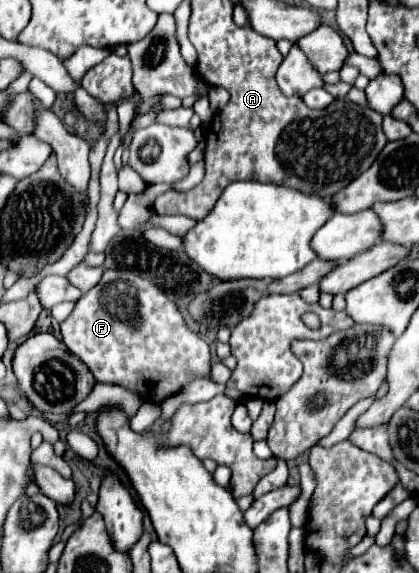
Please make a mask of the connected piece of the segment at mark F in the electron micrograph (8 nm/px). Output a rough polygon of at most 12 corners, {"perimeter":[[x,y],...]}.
{"perimeter":[[105,270],[61,324],[97,382],[153,404],[211,368],[153,282]]}

